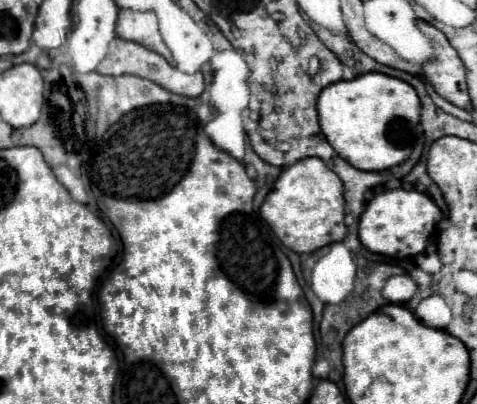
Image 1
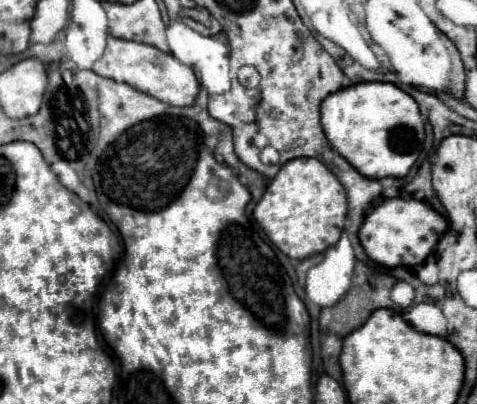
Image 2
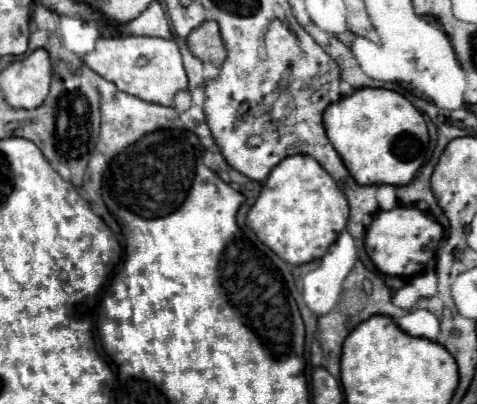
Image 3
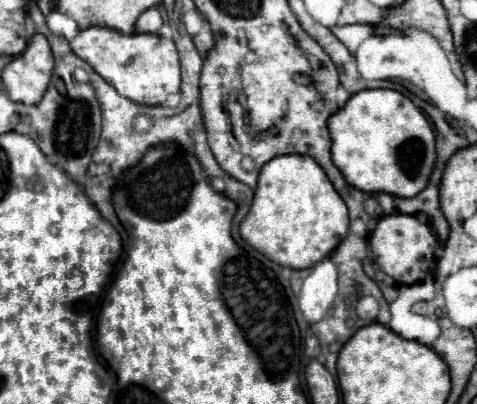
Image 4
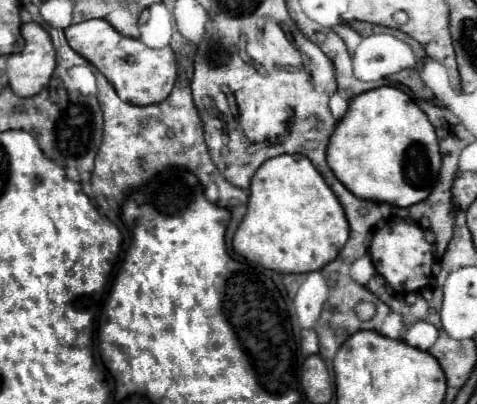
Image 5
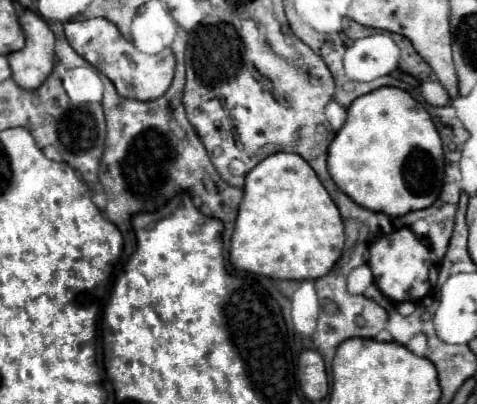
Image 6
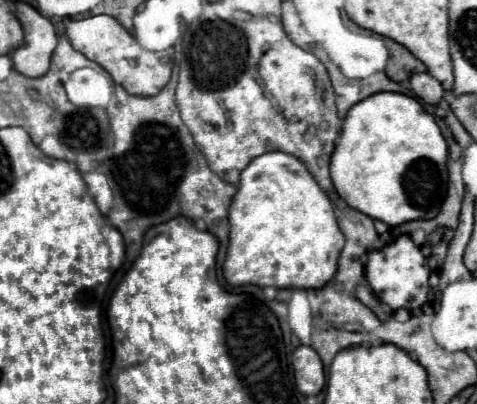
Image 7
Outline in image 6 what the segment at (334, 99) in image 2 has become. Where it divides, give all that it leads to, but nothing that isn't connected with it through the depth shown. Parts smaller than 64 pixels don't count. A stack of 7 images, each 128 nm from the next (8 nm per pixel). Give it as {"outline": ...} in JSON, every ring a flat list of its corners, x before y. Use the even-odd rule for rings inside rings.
{"outline":[[378,88,352,102,348,118,328,148,328,172,336,186,356,204,398,218,436,202,444,182,444,152,440,134,426,108,400,88]]}

